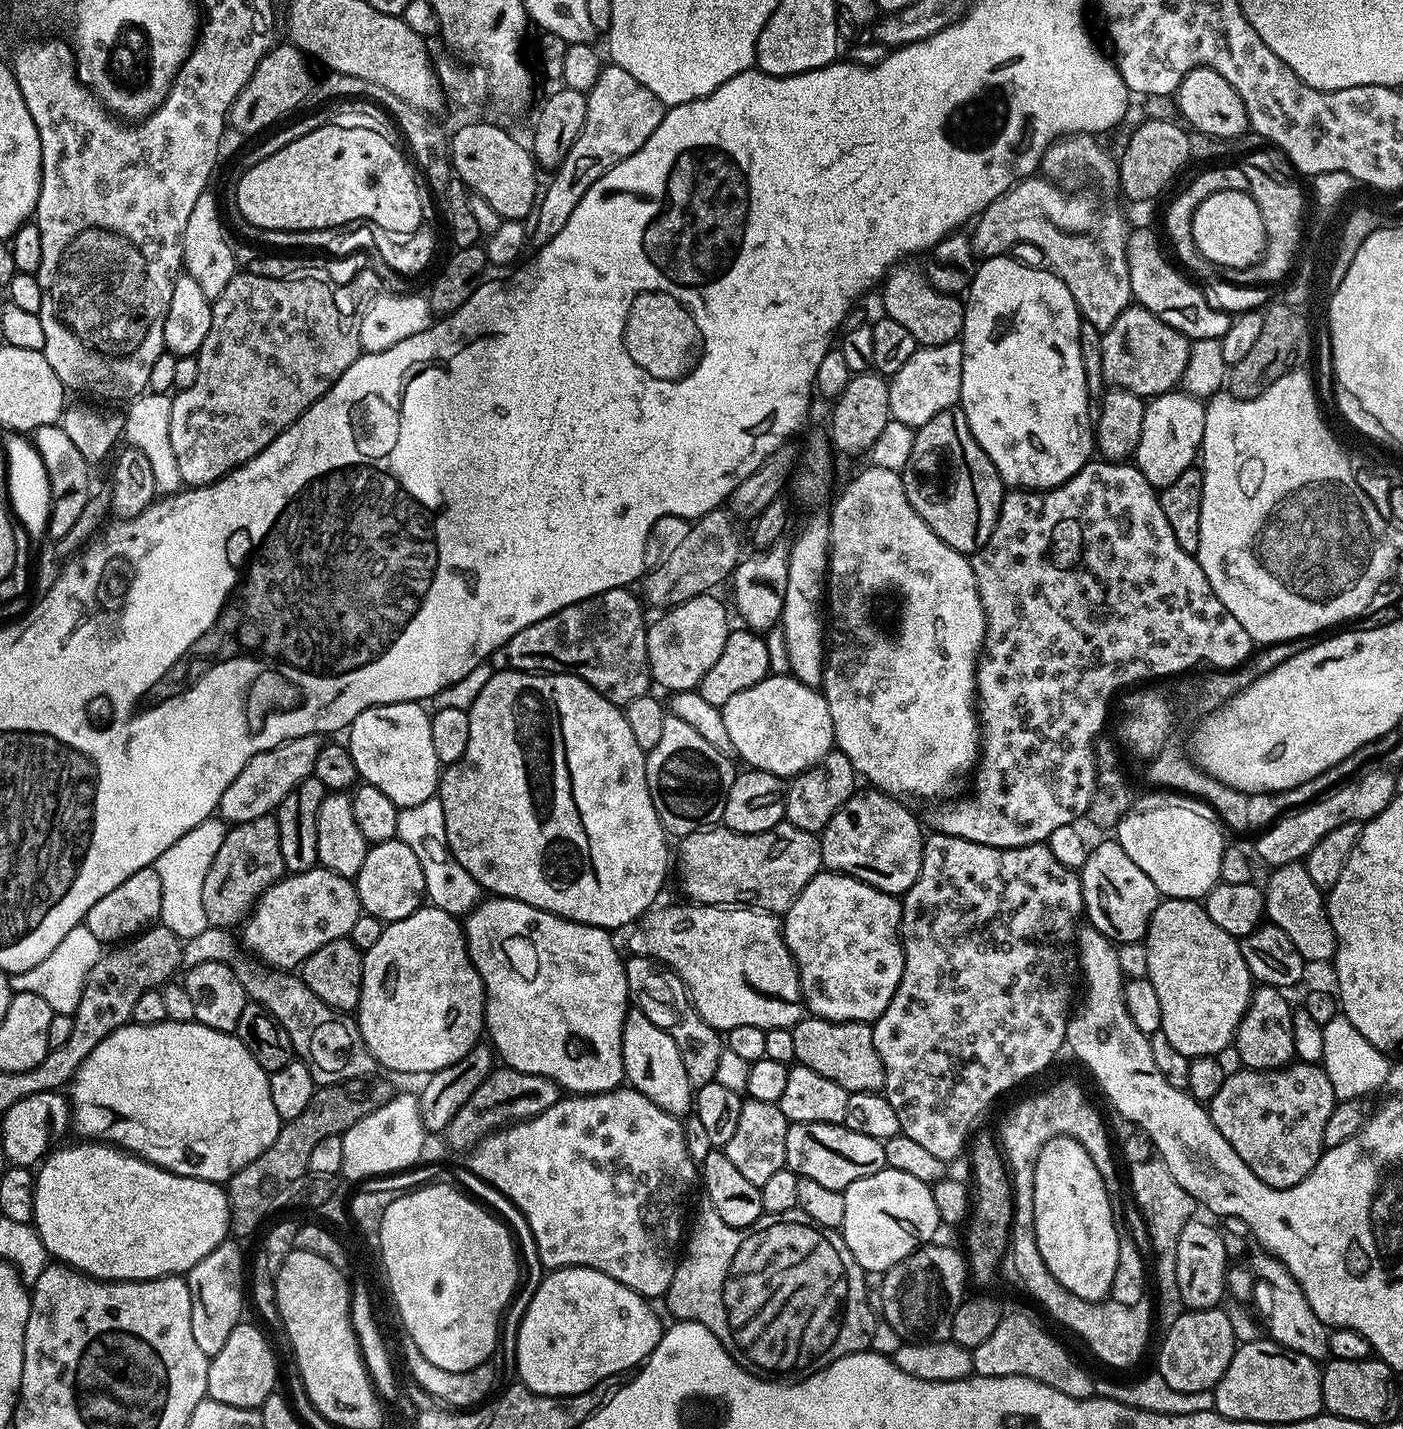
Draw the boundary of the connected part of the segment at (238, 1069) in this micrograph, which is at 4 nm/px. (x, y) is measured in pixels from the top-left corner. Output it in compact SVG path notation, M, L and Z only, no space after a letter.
M167 1019L158 1022L154 1026L142 1026L141 1024L126 1023L118 1030L114 1030L78 1066L78 1070L72 1076L70 1081L70 1103L72 1106L71 1127L76 1128L77 1137L83 1138L88 1142L107 1142L113 1146L119 1146L125 1152L131 1152L133 1156L141 1156L143 1160L148 1160L160 1168L165 1168L167 1172L173 1172L179 1176L189 1176L199 1180L209 1180L212 1184L223 1185L242 1166L254 1162L258 1154L270 1150L280 1133L281 1118L278 1110L274 1110L274 1102L270 1099L270 1082L268 1081L270 1073L258 1062L254 1062L254 1054L242 1046L242 1042L233 1033L214 1030L210 1026L200 1024L197 1020L190 1022L174 1022Z

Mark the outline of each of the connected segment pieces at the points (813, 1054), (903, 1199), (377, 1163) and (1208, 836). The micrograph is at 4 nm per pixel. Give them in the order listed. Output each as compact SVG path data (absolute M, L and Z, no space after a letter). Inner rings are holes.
M805 1015L793 1026L795 1063L838 1082L848 1092L880 1092L884 1087L884 1067L874 1050L872 1024L862 1020L824 1020Z
M885 1167L878 1174L858 1178L843 1191L846 1202L846 1218L842 1235L850 1254L865 1273L883 1274L893 1268L914 1249L937 1239L936 1231L942 1228L938 1206L934 1206L934 1194L930 1185L914 1178L914 1174L902 1174L902 1170Z
M408 1092L393 1094L385 1104L378 1106L340 1136L342 1142L342 1166L340 1172L348 1180L363 1182L378 1176L391 1176L411 1169L424 1152L426 1133L420 1101ZM418 1159L418 1160L416 1160Z
M1160 795L1164 796L1148 796L1131 807L1116 824L1114 839L1141 868L1142 874L1154 882L1161 897L1200 900L1221 883L1222 854L1226 847L1225 829L1219 819L1213 818L1183 795Z

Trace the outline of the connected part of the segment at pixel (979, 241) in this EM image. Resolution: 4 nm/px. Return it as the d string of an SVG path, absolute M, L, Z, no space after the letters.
M1043 178L1021 180L1009 192L990 202L990 206L986 206L986 210L980 213L974 224L976 229L970 232L972 250L980 258L1003 256L1011 253L1012 247L1018 242L1034 242L1034 246L1042 249L1045 261L1056 275L1062 278L1062 282L1066 282L1066 286L1070 286L1070 294L1074 294L1074 302L1082 319L1090 322L1090 326L1106 330L1114 326L1118 314L1125 312L1133 303L1130 266L1126 260L1130 224L1124 221L1123 214L1114 205L1102 204L1095 198L1098 199L1084 190L1066 195L1065 189Z

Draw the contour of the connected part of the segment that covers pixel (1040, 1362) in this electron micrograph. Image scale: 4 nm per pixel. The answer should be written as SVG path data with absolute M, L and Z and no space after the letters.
M1001 1315L998 1327L986 1342L982 1342L976 1348L971 1349L972 1371L977 1376L1025 1376L1034 1378L1046 1386L1054 1386L1054 1390L1062 1390L1062 1394L1070 1394L1070 1398L1085 1400L1093 1395L1094 1376L1091 1376L1046 1329L1040 1324L1035 1324L1028 1316Z

